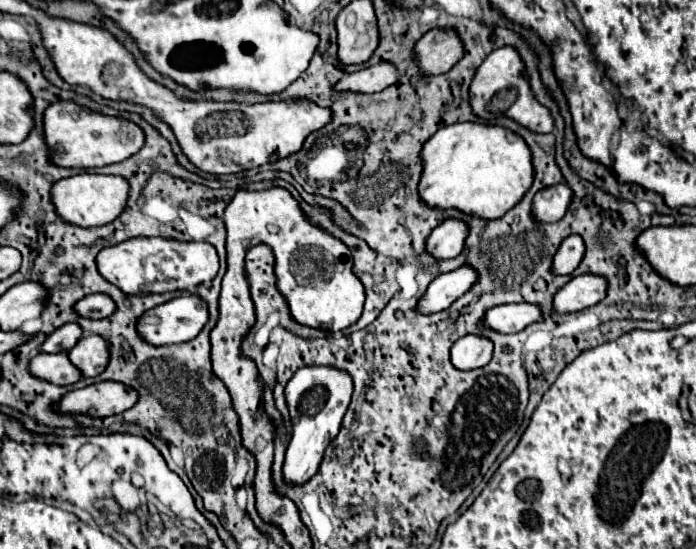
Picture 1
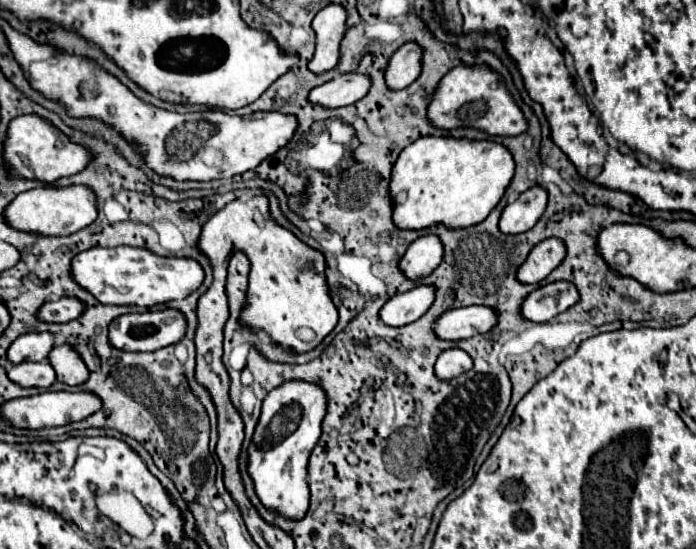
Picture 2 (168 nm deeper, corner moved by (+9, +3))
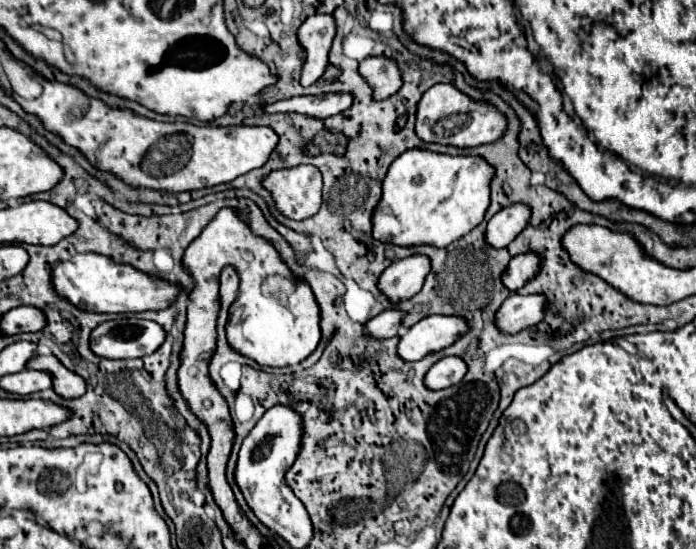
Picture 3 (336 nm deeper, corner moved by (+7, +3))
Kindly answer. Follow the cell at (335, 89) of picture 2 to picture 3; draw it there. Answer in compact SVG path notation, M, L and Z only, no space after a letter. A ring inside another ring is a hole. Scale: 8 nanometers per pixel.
M327 93L327 95L307 95L293 97L285 101L275 101L271 105L263 105L265 113L301 113L313 119L327 119L351 107L353 97L349 93Z

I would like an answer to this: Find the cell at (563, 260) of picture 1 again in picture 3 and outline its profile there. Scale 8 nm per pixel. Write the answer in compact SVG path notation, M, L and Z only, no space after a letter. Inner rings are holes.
M535 253L517 255L509 261L509 267L505 269L505 275L501 277L501 281L505 283L505 287L509 291L517 291L529 279L533 279L537 275L537 271L539 271L539 257Z

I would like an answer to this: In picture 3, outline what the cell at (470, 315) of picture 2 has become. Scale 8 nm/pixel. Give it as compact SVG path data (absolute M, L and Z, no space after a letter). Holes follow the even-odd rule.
M429 315L407 329L397 345L397 355L403 361L421 361L429 353L437 353L455 343L467 331L461 317Z

